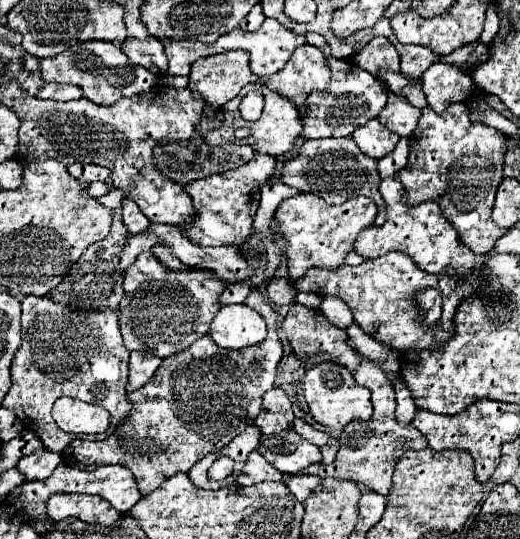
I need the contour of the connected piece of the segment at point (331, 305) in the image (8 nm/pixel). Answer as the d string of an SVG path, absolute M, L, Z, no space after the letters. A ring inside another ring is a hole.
M330 295L324 297L324 299L322 299L322 305L320 305L320 311L326 315L326 319L328 319L330 323L334 323L334 325L338 325L338 327L342 327L342 329L346 329L348 325L354 323L350 309L348 309L346 303L342 303L342 299L338 299L338 297L330 297Z

